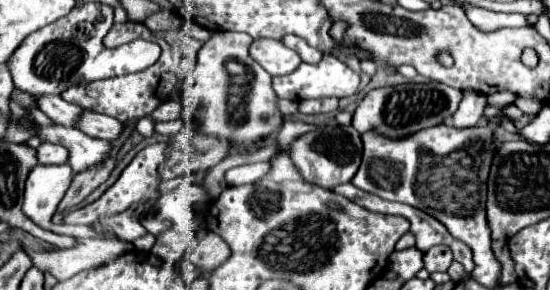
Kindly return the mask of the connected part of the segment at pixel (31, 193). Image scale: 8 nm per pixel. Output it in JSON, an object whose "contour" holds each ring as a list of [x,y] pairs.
{"contour":[[[37,164],[27,178],[23,212],[41,228],[49,228],[51,218],[73,180],[69,164],[43,166]]]}

